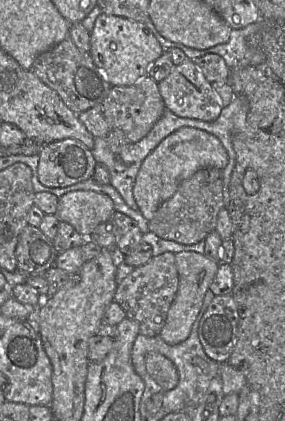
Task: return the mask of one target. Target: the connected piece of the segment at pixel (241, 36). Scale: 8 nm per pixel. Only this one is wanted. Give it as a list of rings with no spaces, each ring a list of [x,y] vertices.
[[[148,17],[146,21],[148,22],[145,23],[146,26],[151,30],[164,49],[178,48],[182,50],[190,60],[195,60],[206,54],[218,54],[225,60],[231,70],[258,66],[263,64],[266,60],[266,55],[261,49],[261,20],[241,29],[233,29],[227,43],[216,45],[205,50],[197,50],[180,43],[169,41],[157,31],[150,17]]]

